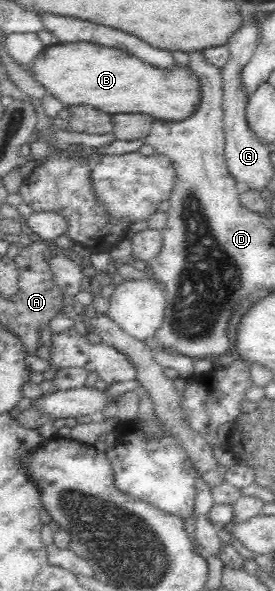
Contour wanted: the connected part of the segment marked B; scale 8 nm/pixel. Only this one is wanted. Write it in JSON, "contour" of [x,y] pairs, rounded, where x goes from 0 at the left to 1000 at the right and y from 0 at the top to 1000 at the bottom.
{"contour":[[[331,71],[182,76],[127,102],[120,130],[164,151],[207,161],[233,179],[251,174],[316,174],[404,193],[513,191],[585,206],[665,206],[716,191],[738,176],[742,140],[695,110],[629,107],[589,113],[564,112],[484,95],[469,86],[433,85],[433,80],[331,74]]]}

